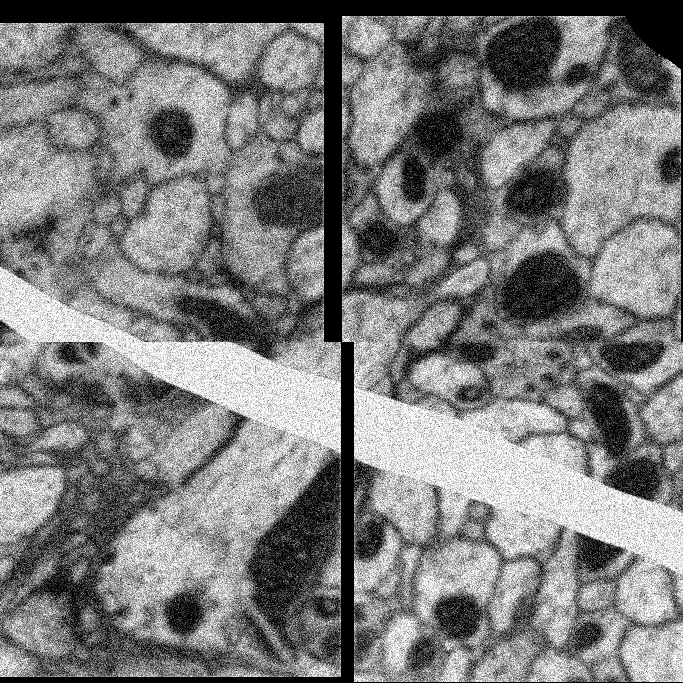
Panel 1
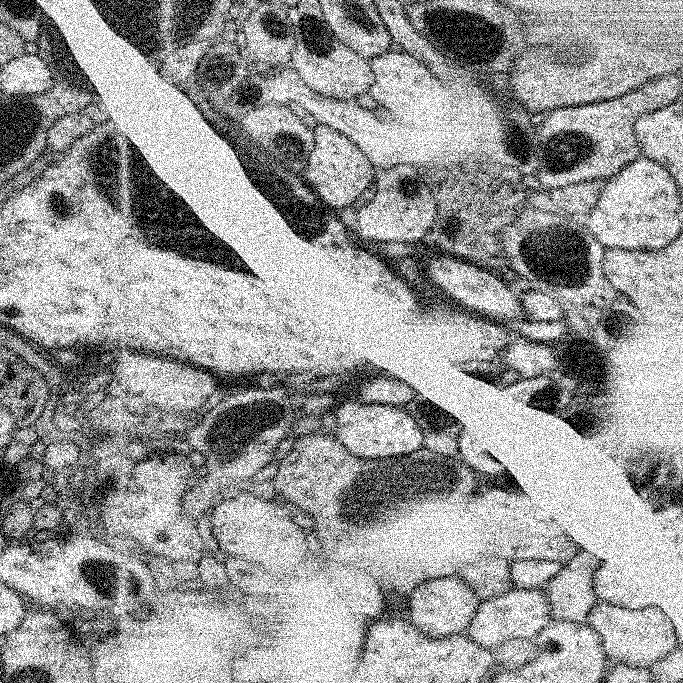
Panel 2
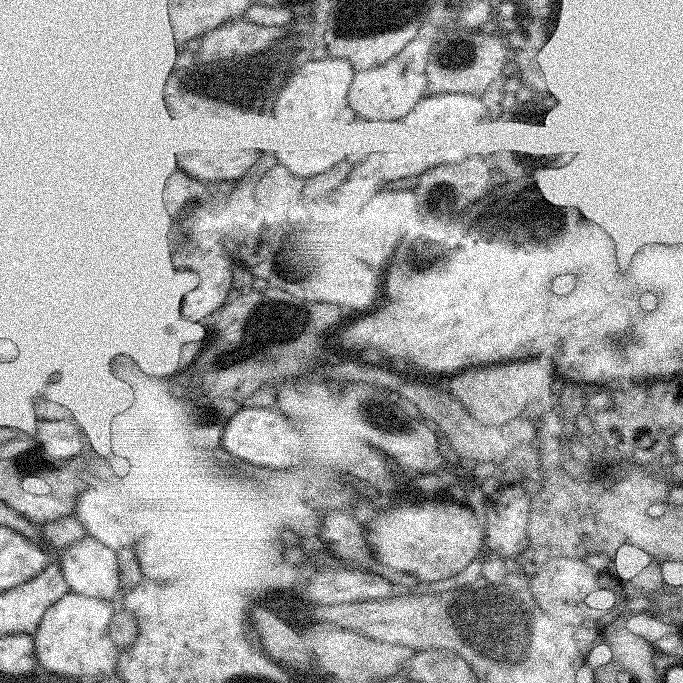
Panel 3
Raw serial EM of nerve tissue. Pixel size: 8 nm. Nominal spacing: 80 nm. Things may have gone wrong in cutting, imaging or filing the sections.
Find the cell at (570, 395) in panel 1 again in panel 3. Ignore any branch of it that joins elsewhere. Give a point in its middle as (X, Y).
(274, 186)

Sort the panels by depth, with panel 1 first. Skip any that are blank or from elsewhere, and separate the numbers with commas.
1, 2, 3

